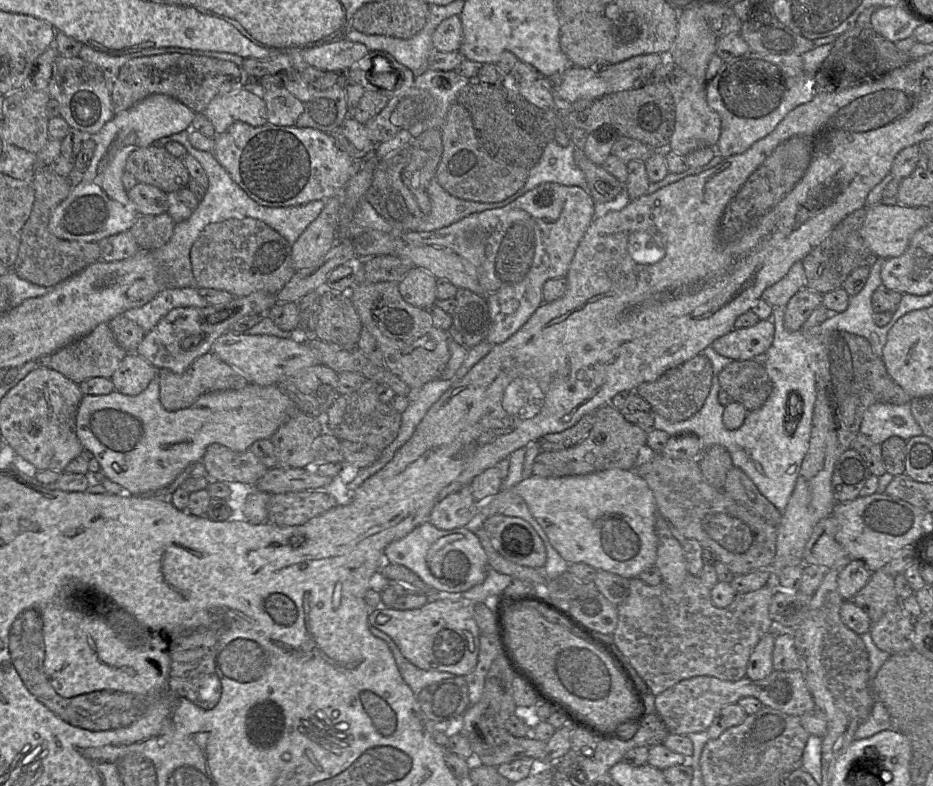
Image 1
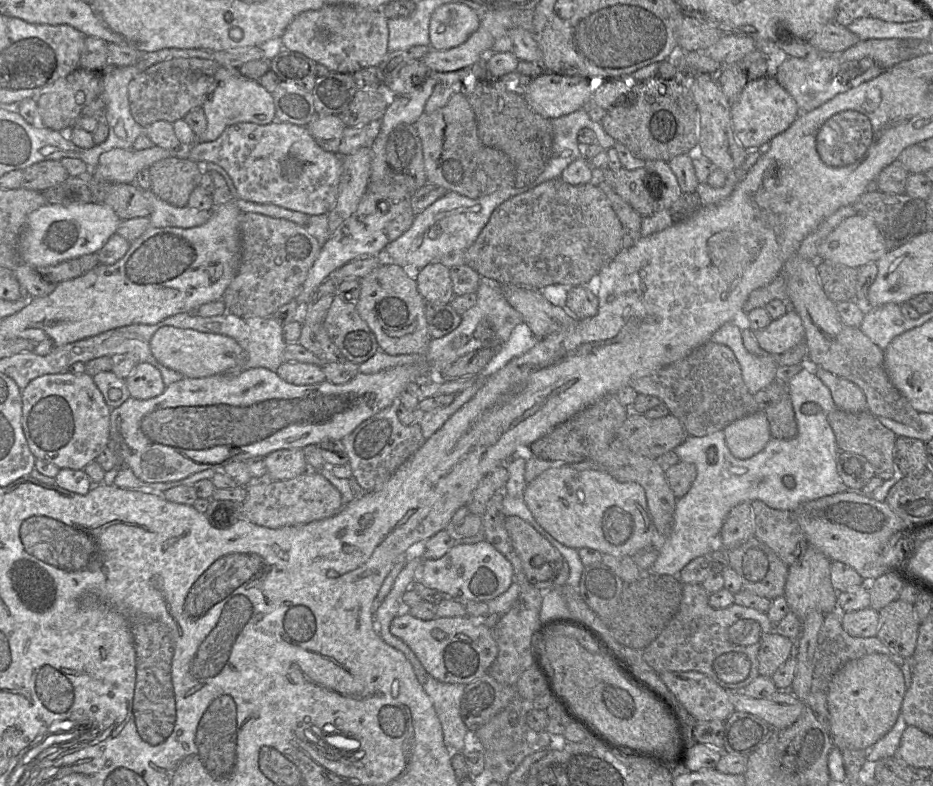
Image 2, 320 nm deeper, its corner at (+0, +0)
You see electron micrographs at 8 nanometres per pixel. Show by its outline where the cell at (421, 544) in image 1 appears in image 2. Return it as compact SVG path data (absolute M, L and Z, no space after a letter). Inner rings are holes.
M485 540L474 544L455 544L439 559L424 559L420 582L436 589L445 597L460 601L489 602L503 594L513 583L513 569L510 562Z

